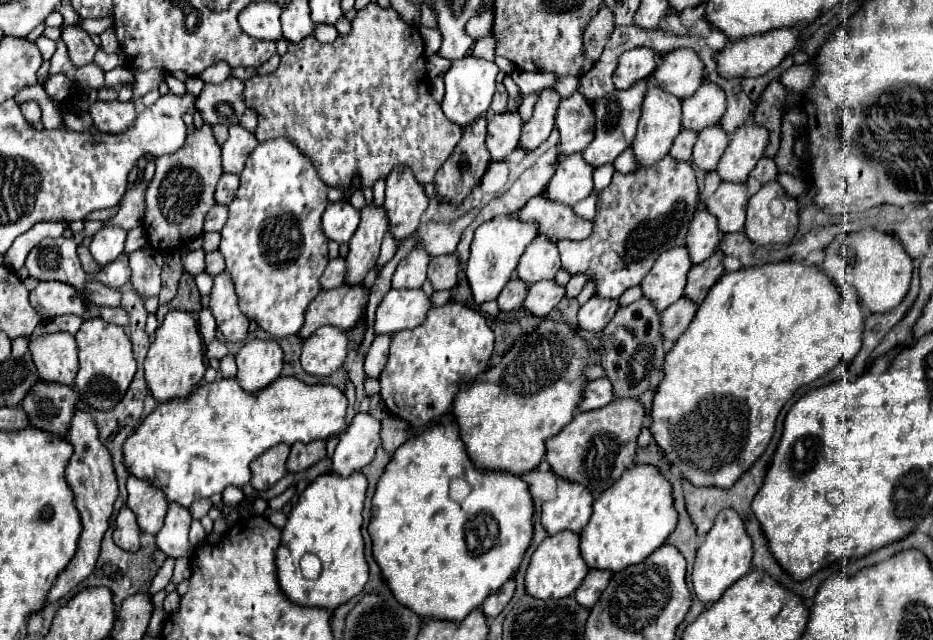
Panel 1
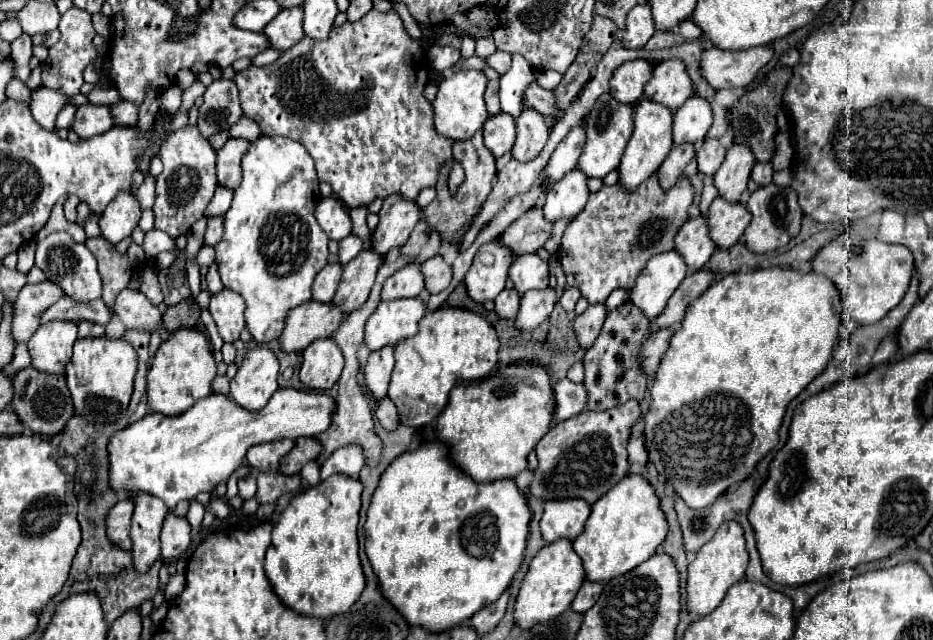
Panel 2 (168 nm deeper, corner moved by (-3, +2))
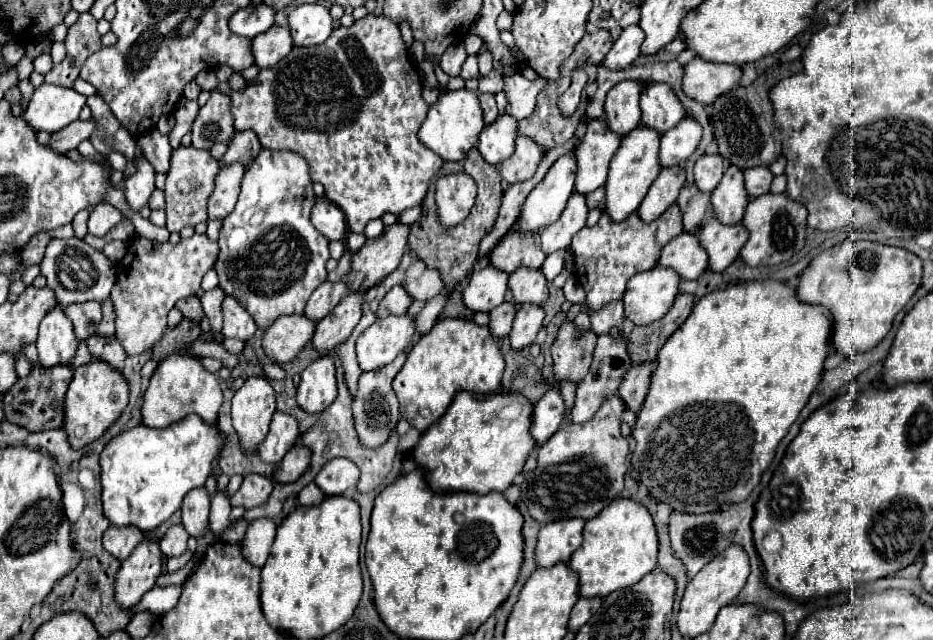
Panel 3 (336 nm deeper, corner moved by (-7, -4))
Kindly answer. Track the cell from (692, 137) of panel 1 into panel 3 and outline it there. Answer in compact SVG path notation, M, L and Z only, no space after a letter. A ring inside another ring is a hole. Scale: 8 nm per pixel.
M682 166L662 168L656 182L650 186L646 198L638 208L640 218L644 222L650 222L656 220L662 212L666 212L666 208L676 202L680 188L684 186L684 180L686 180L686 172Z

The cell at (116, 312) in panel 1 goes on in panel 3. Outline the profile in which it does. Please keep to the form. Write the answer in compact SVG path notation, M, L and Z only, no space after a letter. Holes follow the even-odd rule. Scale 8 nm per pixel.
M98 302L68 304L68 308L62 308L62 310L72 320L74 332L80 340L86 340L88 336L92 336L102 320L102 308Z

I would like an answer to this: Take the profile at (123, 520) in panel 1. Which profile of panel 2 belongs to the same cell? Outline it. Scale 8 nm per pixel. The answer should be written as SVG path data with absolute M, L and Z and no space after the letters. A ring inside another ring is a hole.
M120 500L106 516L108 540L122 550L130 550L132 546L132 540L130 540L132 512L134 512L134 504L130 500Z

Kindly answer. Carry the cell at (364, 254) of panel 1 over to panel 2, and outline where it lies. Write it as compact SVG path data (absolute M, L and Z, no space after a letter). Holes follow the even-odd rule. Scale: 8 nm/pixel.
M364 248L352 262L344 266L342 282L334 296L334 306L338 306L344 314L360 308L370 294L370 288L376 278L376 270L382 264L382 258L372 250Z

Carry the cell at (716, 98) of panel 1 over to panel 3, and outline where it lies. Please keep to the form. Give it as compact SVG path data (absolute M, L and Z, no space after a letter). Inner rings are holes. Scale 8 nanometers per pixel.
M686 116L680 124L670 128L660 142L660 164L676 166L682 164L700 144L702 140L702 128L692 120L692 116Z

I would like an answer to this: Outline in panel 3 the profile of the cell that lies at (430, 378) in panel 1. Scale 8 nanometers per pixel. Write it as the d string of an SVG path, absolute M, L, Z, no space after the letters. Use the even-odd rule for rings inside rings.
M444 318L438 320L430 332L420 336L406 354L406 362L396 374L392 388L400 402L400 416L410 426L424 432L440 420L454 394L462 390L490 394L500 386L502 372L504 358L488 326L478 326L474 320Z

